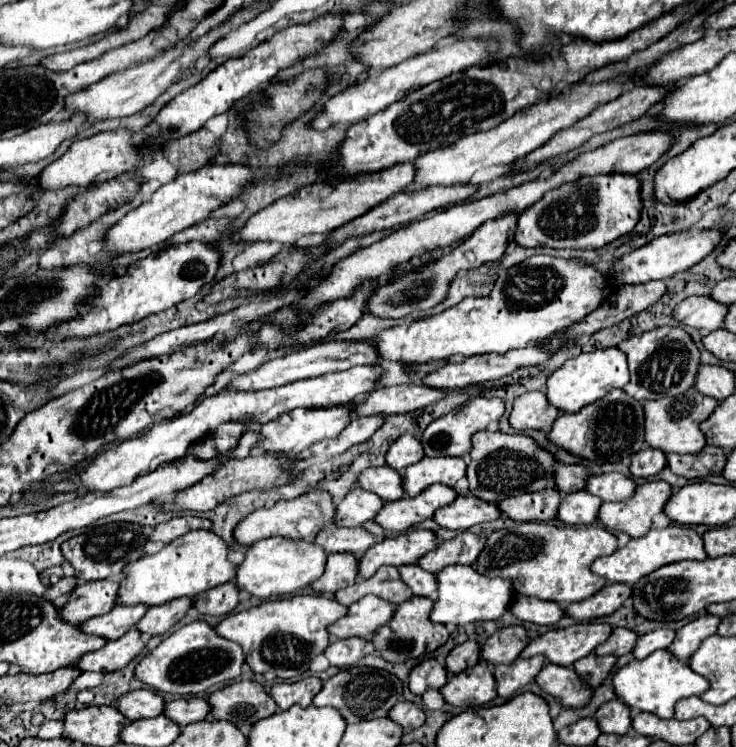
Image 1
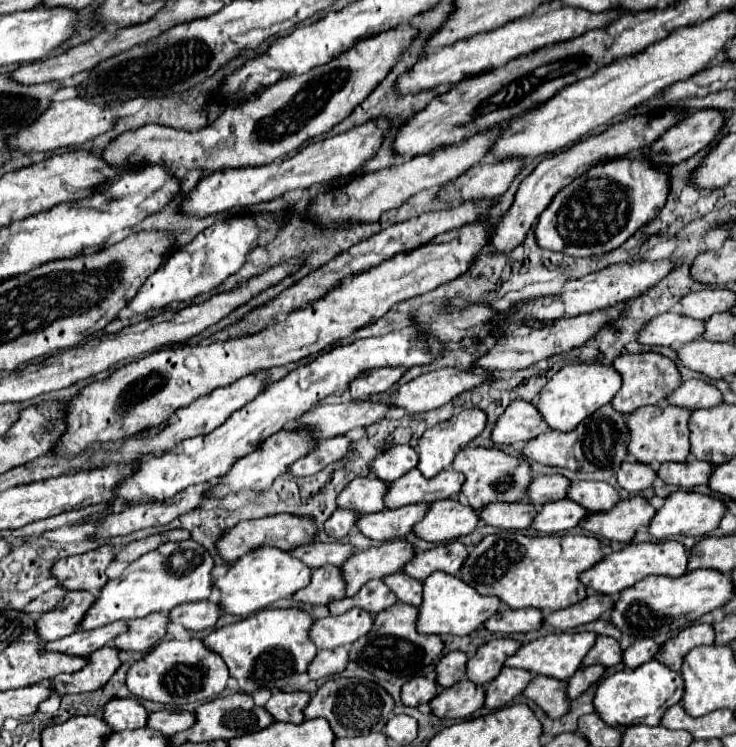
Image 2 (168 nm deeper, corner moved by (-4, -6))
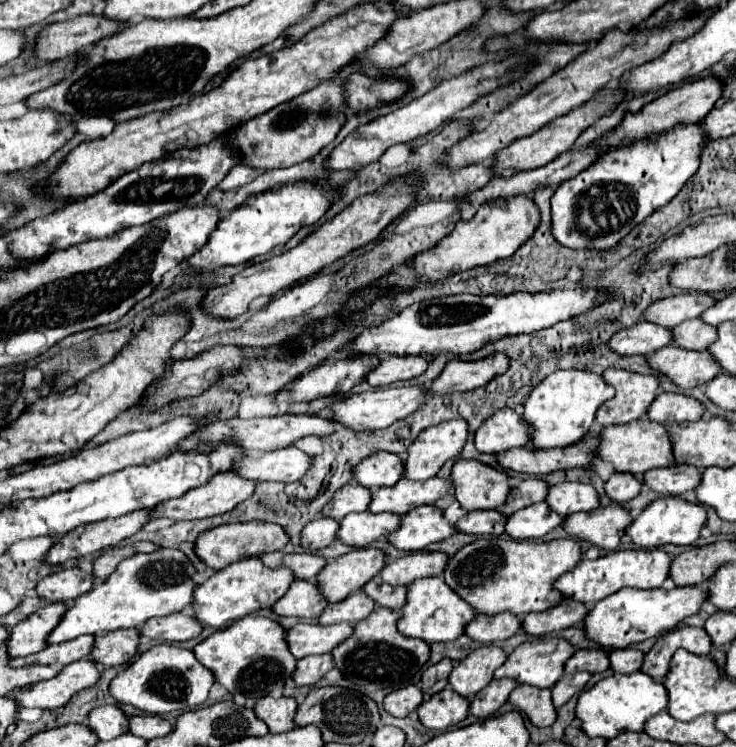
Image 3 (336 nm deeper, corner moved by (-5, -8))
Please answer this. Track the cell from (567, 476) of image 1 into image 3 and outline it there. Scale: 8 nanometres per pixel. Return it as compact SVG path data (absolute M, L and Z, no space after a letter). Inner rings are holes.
M525 479L519 485L515 485L507 497L507 503L499 507L501 513L513 515L515 511L529 507L533 503L545 501L545 495L549 493L549 483L543 479Z

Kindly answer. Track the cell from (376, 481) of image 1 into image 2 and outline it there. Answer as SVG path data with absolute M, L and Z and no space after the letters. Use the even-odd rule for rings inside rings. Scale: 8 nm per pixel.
M360 477L350 481L340 495L336 497L336 505L340 509L350 509L358 515L376 513L384 509L384 493L386 483L376 477Z

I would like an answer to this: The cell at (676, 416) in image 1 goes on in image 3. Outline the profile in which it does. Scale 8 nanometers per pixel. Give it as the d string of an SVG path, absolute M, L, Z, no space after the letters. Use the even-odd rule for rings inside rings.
M647 417L637 419L633 423L625 423L625 425L603 427L599 457L603 461L611 461L615 465L615 471L633 473L633 475L643 475L645 471L655 469L655 467L671 467L671 465L675 465L673 445L669 443L667 429L661 423L653 423Z

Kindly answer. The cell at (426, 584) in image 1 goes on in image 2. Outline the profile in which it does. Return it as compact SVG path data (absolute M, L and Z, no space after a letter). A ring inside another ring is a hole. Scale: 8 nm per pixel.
M392 573L386 575L382 581L396 595L398 601L414 607L420 605L420 581L412 581L412 577L408 577L406 573Z

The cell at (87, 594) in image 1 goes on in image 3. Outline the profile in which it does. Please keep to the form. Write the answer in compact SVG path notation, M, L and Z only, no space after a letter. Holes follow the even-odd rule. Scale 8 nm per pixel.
M47 603L29 619L15 625L9 637L9 655L25 657L45 649L45 639L49 637L49 631L57 627L57 619L61 619L61 611L65 611L65 607L67 603Z

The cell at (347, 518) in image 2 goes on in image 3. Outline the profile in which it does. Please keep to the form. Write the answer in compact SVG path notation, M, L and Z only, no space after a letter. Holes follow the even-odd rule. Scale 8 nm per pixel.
M319 517L319 519L311 521L309 525L305 525L305 531L301 533L301 543L305 547L311 547L311 549L327 547L327 545L331 545L335 541L337 527L339 527L339 521Z

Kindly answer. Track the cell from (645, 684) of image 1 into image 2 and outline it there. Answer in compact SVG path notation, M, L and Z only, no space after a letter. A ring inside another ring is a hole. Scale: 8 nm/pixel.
M648 661L636 669L624 669L608 675L600 681L594 695L594 709L598 717L610 727L630 727L630 725L658 725L664 711L680 703L684 695L684 681L680 673L658 665L658 661Z

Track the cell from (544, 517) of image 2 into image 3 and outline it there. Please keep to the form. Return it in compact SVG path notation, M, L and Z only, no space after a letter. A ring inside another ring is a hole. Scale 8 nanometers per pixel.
M545 501L525 507L507 519L505 531L515 539L539 539L563 525L565 517L557 515Z

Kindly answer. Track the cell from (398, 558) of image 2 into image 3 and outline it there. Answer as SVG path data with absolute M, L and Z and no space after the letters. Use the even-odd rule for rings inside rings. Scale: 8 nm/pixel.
M353 549L347 555L333 559L317 577L317 583L329 603L337 603L359 591L369 579L381 573L387 555L381 549Z

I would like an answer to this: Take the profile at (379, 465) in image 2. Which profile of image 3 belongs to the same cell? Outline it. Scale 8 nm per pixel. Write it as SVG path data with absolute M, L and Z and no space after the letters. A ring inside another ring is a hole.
M375 453L365 457L355 469L353 477L357 483L373 489L373 487L391 487L395 485L405 471L405 461L393 453Z

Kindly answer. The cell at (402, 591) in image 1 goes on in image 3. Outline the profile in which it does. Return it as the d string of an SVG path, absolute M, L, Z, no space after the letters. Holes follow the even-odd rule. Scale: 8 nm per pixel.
M355 591L349 597L345 597L343 601L327 605L319 617L319 623L321 625L333 625L333 623L341 623L341 621L359 623L369 613L373 613L375 607L377 605L373 605L369 595L365 595L363 591Z

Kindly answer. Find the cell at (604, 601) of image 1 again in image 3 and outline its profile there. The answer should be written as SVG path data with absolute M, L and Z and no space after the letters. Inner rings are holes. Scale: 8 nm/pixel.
M563 599L557 607L545 613L529 613L523 619L523 629L531 635L549 635L567 627L577 627L585 621L589 609L573 599Z

